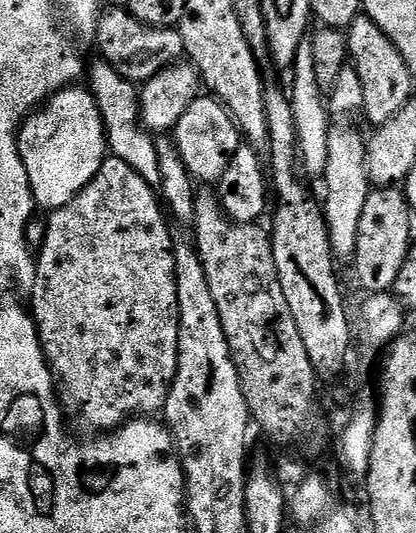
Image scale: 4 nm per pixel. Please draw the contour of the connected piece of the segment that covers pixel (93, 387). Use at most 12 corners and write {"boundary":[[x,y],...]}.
{"boundary":[[112,155],[48,214],[31,312],[64,412],[160,414],[175,237]]}

